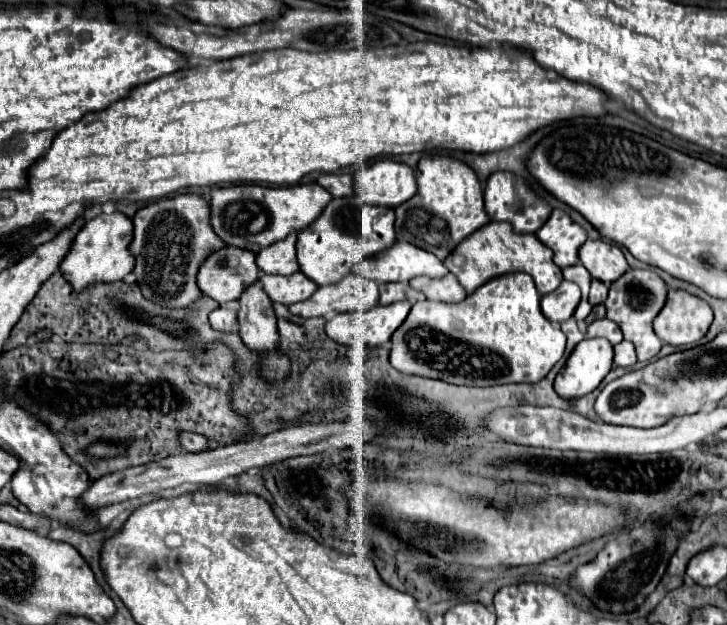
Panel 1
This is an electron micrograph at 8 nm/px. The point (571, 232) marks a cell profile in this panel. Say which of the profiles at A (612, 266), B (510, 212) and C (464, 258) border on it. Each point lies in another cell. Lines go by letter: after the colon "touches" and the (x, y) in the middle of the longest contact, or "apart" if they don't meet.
A: touches (579, 249)
B: touches (544, 222)
C: touches (550, 249)

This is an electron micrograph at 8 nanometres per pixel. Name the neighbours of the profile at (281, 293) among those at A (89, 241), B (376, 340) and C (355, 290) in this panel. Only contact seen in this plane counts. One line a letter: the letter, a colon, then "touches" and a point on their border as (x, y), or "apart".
A: apart
B: apart
C: touches (305, 299)

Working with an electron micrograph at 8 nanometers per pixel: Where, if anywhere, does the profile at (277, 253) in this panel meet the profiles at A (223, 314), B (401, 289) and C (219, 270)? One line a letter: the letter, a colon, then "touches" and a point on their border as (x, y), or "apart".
A: apart
B: apart
C: touches (257, 264)

